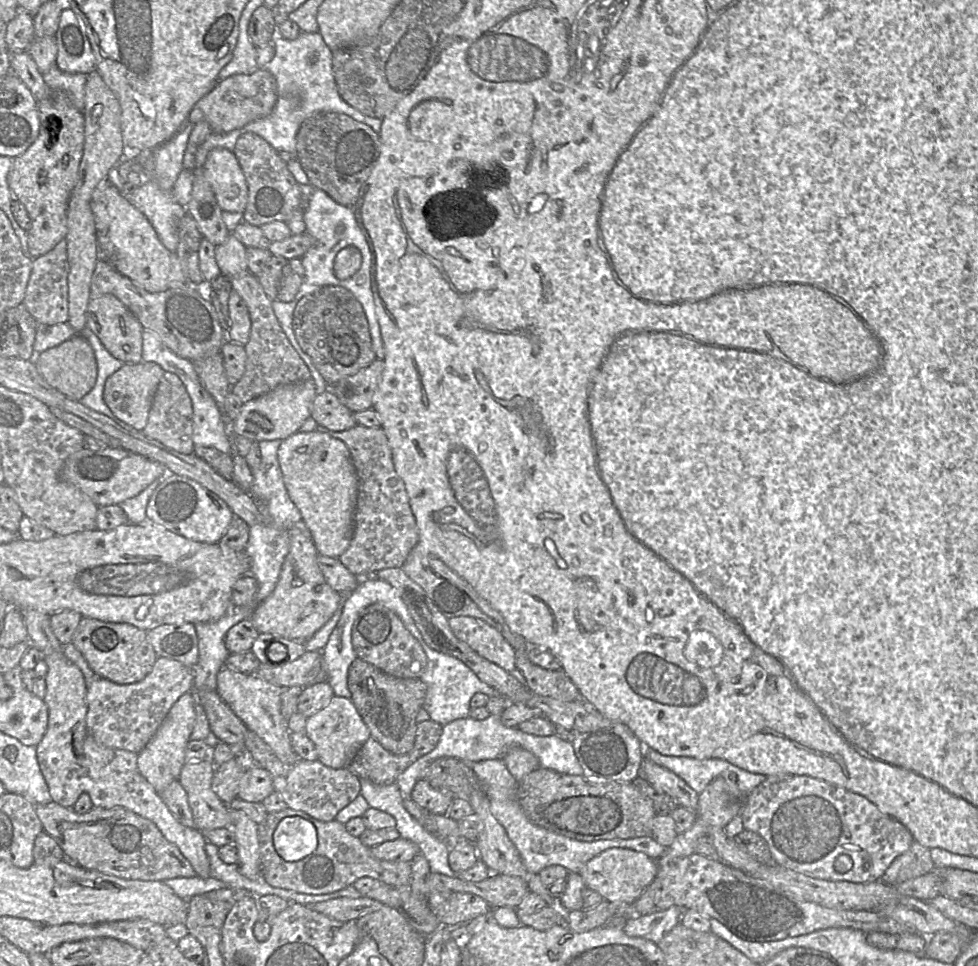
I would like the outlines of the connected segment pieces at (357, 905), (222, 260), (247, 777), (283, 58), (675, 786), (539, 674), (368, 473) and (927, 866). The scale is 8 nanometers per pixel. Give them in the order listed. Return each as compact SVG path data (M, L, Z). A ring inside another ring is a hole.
M361 896L356 899L346 897L336 898L319 902L308 907L330 919L348 922L376 912L381 909L383 905L384 904L380 901Z
M229 232L224 243L215 247L215 259L220 274L232 277L247 270L246 249L246 246Z
M253 765L241 779L238 798L247 802L262 803L273 792L274 786L270 773Z
M301 32L293 40L279 37L277 33L271 43L275 47L274 57L263 67L270 71L277 83L278 99L272 112L261 119L228 133L214 133L207 136L196 153L196 167L204 164L208 153L215 148L233 151L238 137L243 133L254 133L267 141L276 151L288 151L295 154L296 135L302 122L316 112L335 112L345 114L364 123L379 133L382 119L362 114L347 104L340 96L332 68L332 50L327 46L319 32Z
M645 757L642 762L641 775L657 793L670 796L678 807L697 812L698 794L672 771Z
M528 649L517 650L516 668L526 679L526 687L532 692L571 702L581 699L576 685L563 670L546 670L533 664L528 657Z
M360 425L344 431L335 432L326 428L318 428L317 431L325 432L347 445L358 477L354 532L349 547L339 560L355 576L402 567L419 540L419 531L405 484L395 470L385 432L381 427Z
M914 841L906 852L890 864L880 881L895 887L899 883L923 876L932 869L934 864L930 849Z

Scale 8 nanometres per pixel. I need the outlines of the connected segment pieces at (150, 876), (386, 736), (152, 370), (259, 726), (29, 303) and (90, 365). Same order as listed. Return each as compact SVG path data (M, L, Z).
M53 801L36 806L43 832L52 836L65 858L84 869L118 878L163 881L194 877L196 872L179 848L169 842L151 820L123 807L93 807L84 814Z
M359 658L349 667L347 683L350 700L367 725L371 738L393 754L410 752L415 743L416 718L426 698L425 683L420 679L401 679L388 675Z
M140 361L136 364L125 364L106 379L103 400L117 419L137 431L142 431L147 424L152 399L164 372L154 362Z
M227 666L217 675L216 691L231 708L246 728L255 732L285 764L300 761L291 744L291 731L288 721L281 713L281 695L284 688L273 685L253 674L244 674Z
M62 239L44 255L33 258L31 273L22 305L38 326L52 326L68 320L68 274L67 242Z
M75 335L58 346L34 356L32 360L44 380L68 399L79 401L95 384L97 363L92 346L82 335Z

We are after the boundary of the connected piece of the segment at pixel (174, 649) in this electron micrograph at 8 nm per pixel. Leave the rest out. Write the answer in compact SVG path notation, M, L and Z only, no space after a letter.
M167 624L147 632L147 639L158 657L176 660L193 668L199 660L196 624Z

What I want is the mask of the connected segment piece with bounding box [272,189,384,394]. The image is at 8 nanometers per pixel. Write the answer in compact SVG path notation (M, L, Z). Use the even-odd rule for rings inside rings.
M314 189L307 201L306 207L304 208L303 221L305 223L304 232L311 235L315 241L314 245L301 257L301 262L305 271L303 283L301 284L301 287L293 301L272 301L272 308L291 345L307 365L311 373L310 379L312 379L315 383L317 394L320 394L329 390L329 386L315 367L311 357L301 349L293 330L293 313L297 302L302 297L316 291L322 286L327 285L340 286L347 289L355 296L363 307L369 324L373 349L378 359L383 359L384 345L381 337L379 322L375 313L375 303L371 289L371 250L357 223L352 207L340 205L329 197L324 191ZM347 246L354 246L360 251L362 255L361 267L350 278L338 279L333 272L334 258L341 249Z

